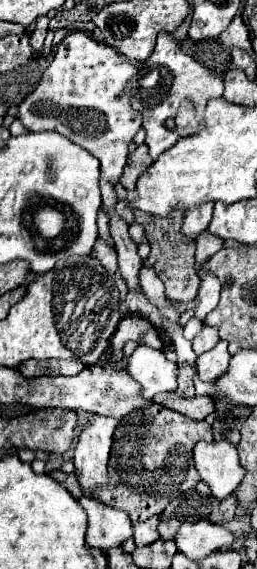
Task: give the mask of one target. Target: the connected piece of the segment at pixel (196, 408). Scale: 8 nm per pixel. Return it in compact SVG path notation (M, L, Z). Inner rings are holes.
M162 392L152 398L156 404L180 412L194 420L204 420L208 414L214 412L214 400L210 396L194 396L194 398L180 398L176 392Z

